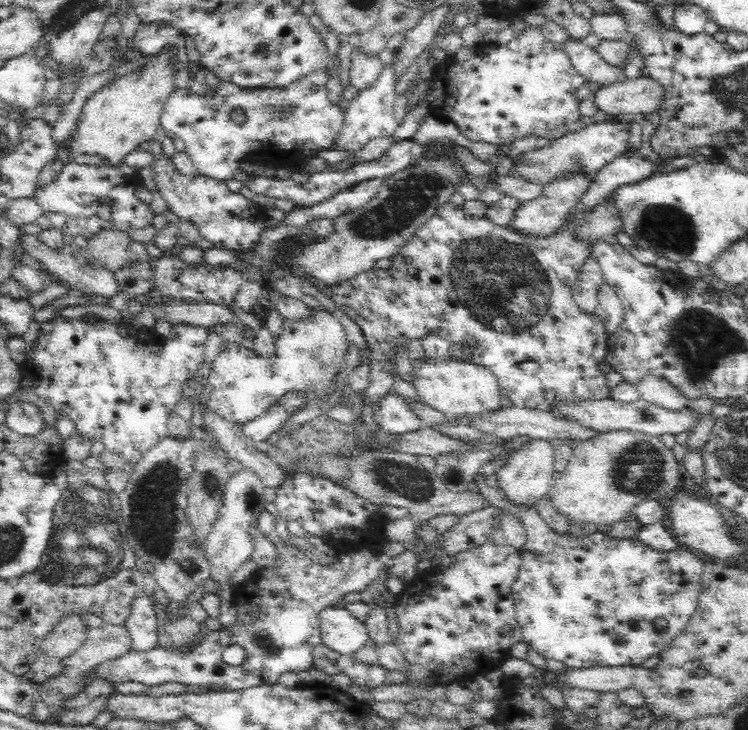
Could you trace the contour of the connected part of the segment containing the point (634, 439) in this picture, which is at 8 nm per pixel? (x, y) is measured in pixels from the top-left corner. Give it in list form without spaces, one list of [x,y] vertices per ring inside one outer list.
[[[612,431],[609,433],[602,433],[597,439],[578,443],[573,449],[573,453],[569,458],[565,468],[562,470],[554,471],[552,476],[552,488],[544,494],[543,502],[546,502],[547,506],[554,508],[554,511],[558,511],[559,516],[562,516],[564,520],[571,523],[573,520],[576,522],[582,522],[584,524],[593,523],[597,526],[599,525],[611,525],[626,518],[626,512],[629,512],[630,508],[634,508],[639,502],[646,499],[654,499],[657,501],[662,501],[668,497],[674,496],[674,494],[682,489],[684,474],[679,466],[678,462],[675,460],[672,450],[664,446],[664,443],[659,438],[654,438],[648,435],[642,435],[640,433],[630,432],[630,431]]]

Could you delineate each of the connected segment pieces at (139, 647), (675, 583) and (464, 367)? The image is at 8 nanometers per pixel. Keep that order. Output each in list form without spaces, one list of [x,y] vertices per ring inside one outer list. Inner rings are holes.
[[[144,589],[130,600],[130,612],[125,625],[131,634],[131,648],[134,651],[147,651],[157,645],[156,608],[154,600],[144,593]]]
[[[526,509],[522,513],[522,521],[527,532],[526,544],[520,549],[522,560],[515,573],[514,580],[510,584],[510,595],[512,595],[514,605],[514,616],[520,630],[522,631],[522,642],[540,653],[550,662],[551,660],[561,662],[567,668],[587,669],[592,667],[615,667],[615,666],[640,666],[644,660],[651,656],[660,655],[662,651],[669,648],[672,641],[682,632],[685,626],[690,622],[692,615],[697,609],[697,596],[700,592],[700,574],[702,574],[702,557],[693,550],[677,546],[674,550],[664,552],[656,551],[645,544],[642,544],[637,538],[616,540],[608,537],[605,533],[595,532],[592,535],[583,537],[569,536],[564,533],[559,535],[549,525],[546,525],[539,519],[535,509]],[[658,620],[666,620],[666,626],[654,625]]]
[[[452,357],[430,362],[423,358],[422,367],[414,372],[415,388],[424,404],[432,407],[443,418],[456,425],[477,426],[484,414],[502,410],[501,386],[498,378],[488,368],[468,361],[457,361]],[[501,396],[501,397],[500,397]]]

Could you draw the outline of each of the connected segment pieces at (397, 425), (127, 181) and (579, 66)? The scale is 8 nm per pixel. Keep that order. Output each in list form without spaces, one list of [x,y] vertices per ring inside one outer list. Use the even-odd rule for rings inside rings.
[[[390,393],[382,402],[377,414],[381,430],[388,434],[403,435],[414,432],[423,426],[422,419],[409,405],[410,399],[406,399],[398,393]]]
[[[69,162],[63,166],[54,180],[39,181],[34,188],[34,198],[42,207],[43,214],[52,222],[54,229],[68,237],[82,236],[84,239],[105,229],[130,230],[143,229],[152,224],[154,214],[135,192],[138,187],[138,173],[130,169],[125,162],[117,167],[87,167]]]
[[[568,36],[564,37],[562,46],[570,57],[574,68],[594,90],[626,80],[624,67],[608,64],[595,49],[576,42],[574,38],[570,39]]]

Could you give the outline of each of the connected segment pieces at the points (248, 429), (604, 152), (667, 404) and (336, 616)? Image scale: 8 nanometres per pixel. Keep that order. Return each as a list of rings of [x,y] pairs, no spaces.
[[[288,395],[280,400],[279,405],[274,407],[268,414],[244,423],[238,423],[242,435],[252,443],[271,441],[277,432],[292,416],[292,410],[302,402],[296,395]]]
[[[620,121],[591,122],[582,130],[568,131],[562,138],[554,139],[549,147],[541,151],[527,152],[518,162],[514,162],[520,176],[526,180],[541,181],[542,184],[550,182],[562,168],[570,168],[577,164],[577,168],[585,168],[592,177],[616,157],[621,157],[626,151],[626,145],[630,138],[630,123]]]
[[[647,375],[641,377],[633,386],[643,401],[670,410],[682,410],[687,406],[688,398],[662,377]]]
[[[328,606],[318,616],[321,639],[326,648],[342,656],[366,645],[369,632],[365,623],[354,617],[344,606]]]

